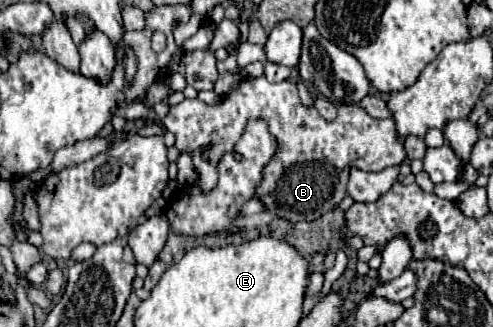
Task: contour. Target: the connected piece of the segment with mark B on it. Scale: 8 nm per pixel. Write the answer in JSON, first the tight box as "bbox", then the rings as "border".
{"bbox":[123,76,405,224],"border":[[[247,76],[217,104],[185,98],[183,102],[171,106],[163,118],[143,102],[123,108],[123,112],[127,120],[141,116],[173,132],[177,138],[175,148],[179,152],[193,154],[197,148],[207,148],[201,158],[211,162],[211,166],[217,166],[223,154],[235,152],[235,144],[243,136],[249,120],[263,118],[269,126],[269,134],[277,142],[277,152],[263,168],[263,178],[255,190],[255,198],[261,200],[267,212],[293,224],[303,220],[313,222],[335,210],[347,196],[351,168],[379,172],[405,160],[405,150],[403,144],[397,144],[397,130],[391,118],[377,120],[371,118],[359,104],[341,104],[337,118],[329,122],[315,108],[301,104],[297,86],[289,80],[269,82],[265,76]]]}

